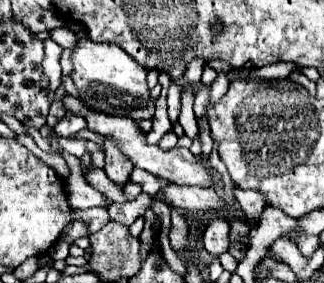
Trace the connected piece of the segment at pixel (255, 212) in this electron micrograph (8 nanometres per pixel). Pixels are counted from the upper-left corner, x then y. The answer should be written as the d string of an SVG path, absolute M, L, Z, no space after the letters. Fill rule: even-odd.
M239 187L233 189L233 195L235 195L237 205L243 209L251 227L251 223L255 223L261 217L261 211L267 207L265 195L261 195L259 191L241 191Z

